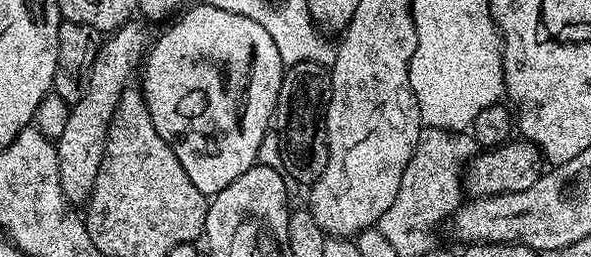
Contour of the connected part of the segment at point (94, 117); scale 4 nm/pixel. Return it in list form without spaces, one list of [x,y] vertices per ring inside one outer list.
[[[143,21],[135,22],[122,23],[117,30],[104,38],[101,49],[89,69],[89,86],[85,89],[81,101],[70,104],[68,111],[71,112],[59,131],[59,139],[54,140],[61,177],[61,193],[66,197],[68,204],[83,205],[91,198],[97,173],[101,169],[101,157],[105,157],[105,145],[113,113],[123,92],[128,88],[127,81],[134,71],[136,74],[152,42],[153,35],[147,32],[148,24]]]

